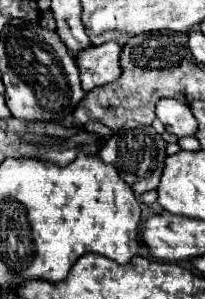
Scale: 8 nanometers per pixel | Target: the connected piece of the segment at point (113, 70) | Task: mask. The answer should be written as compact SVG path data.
M114 41L102 43L98 47L86 47L76 55L76 65L80 69L82 89L90 91L94 87L112 83L122 73L120 65L120 45Z

